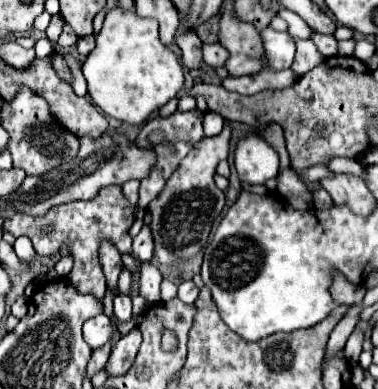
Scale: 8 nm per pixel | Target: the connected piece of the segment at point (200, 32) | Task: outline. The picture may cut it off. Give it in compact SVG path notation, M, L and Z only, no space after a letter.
M213 16L209 22L205 22L203 26L199 26L195 32L197 32L197 36L199 36L203 42L217 42L219 16Z

